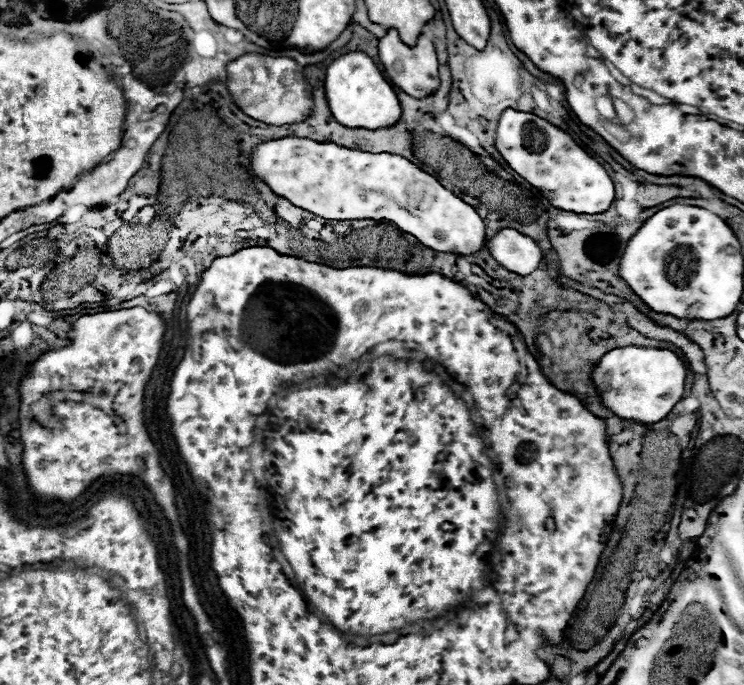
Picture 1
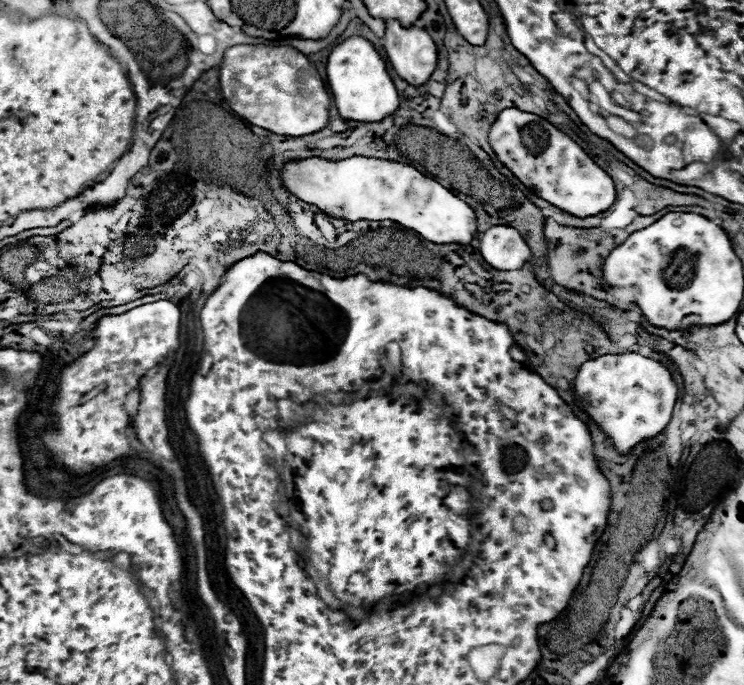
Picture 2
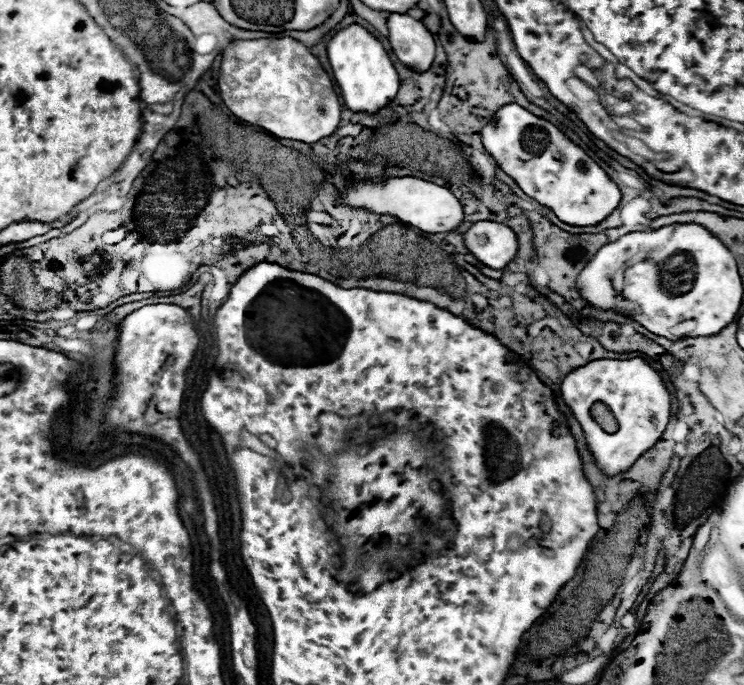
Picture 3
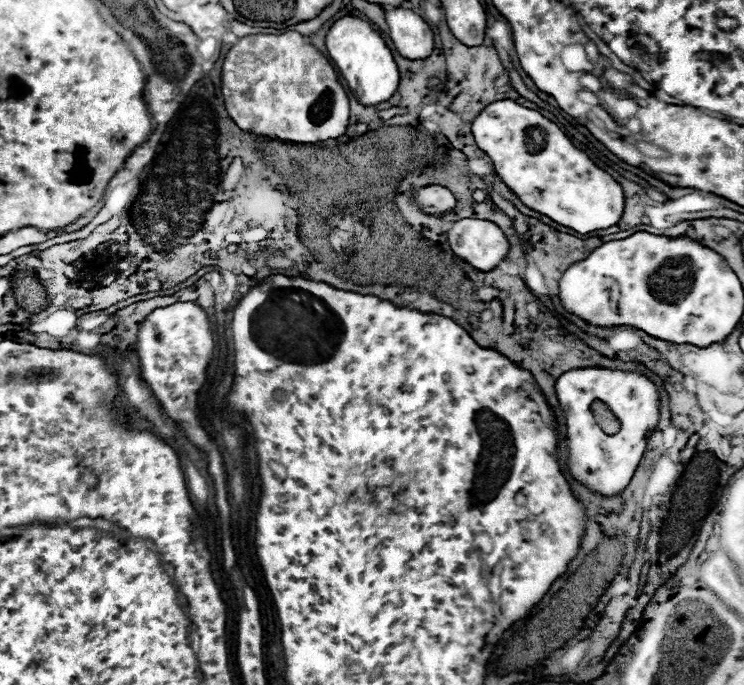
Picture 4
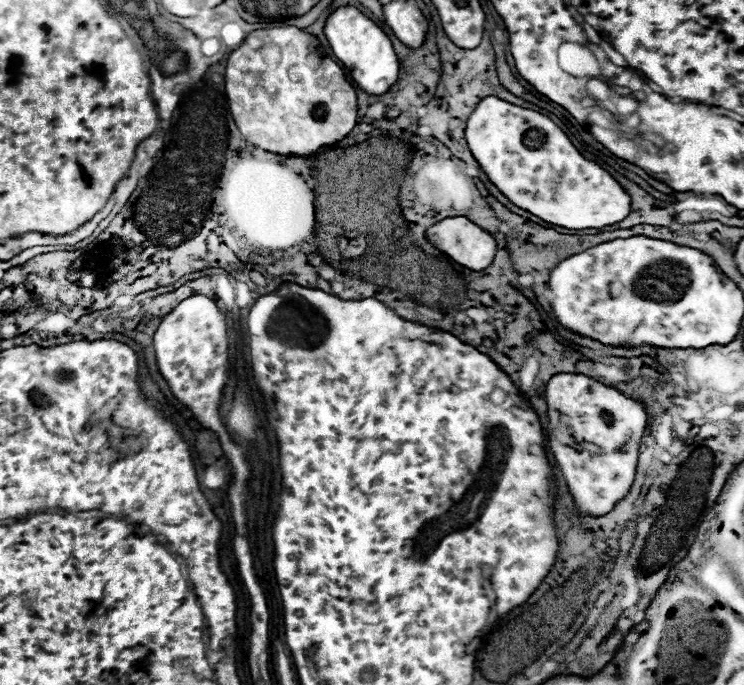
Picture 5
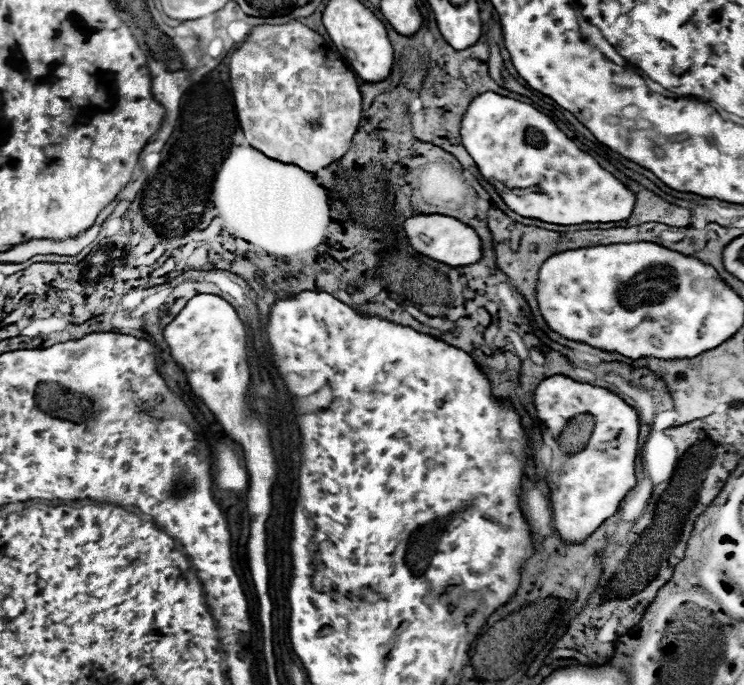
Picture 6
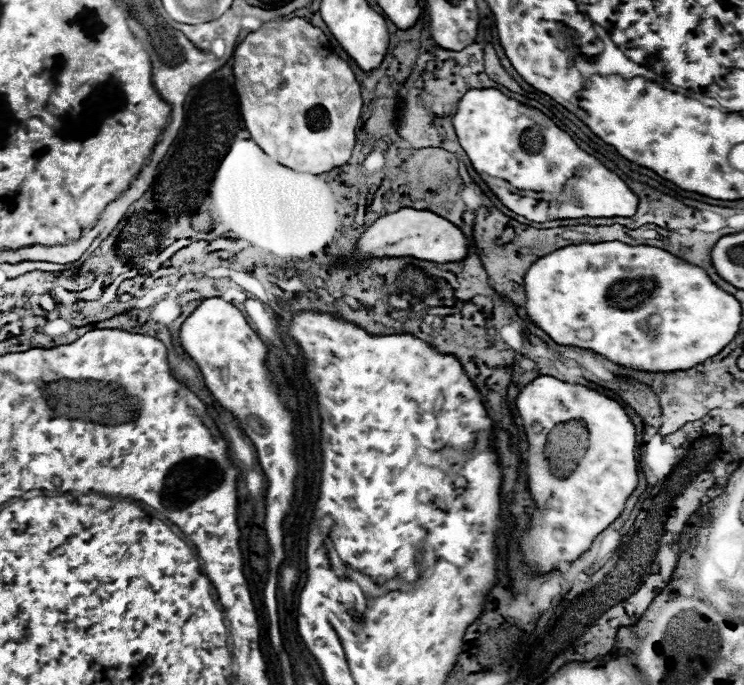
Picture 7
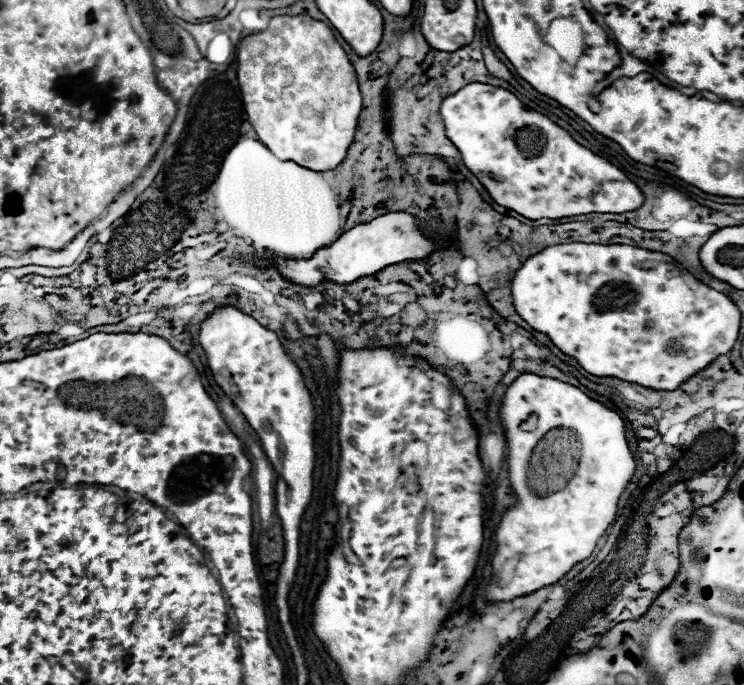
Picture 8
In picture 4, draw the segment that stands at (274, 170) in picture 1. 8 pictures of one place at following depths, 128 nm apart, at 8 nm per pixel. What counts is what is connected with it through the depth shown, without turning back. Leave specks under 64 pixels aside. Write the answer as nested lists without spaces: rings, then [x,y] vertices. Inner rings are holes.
[[[438,184],[420,188],[416,192],[416,202],[422,208],[422,212],[438,214],[438,216],[444,216],[446,212],[452,212],[456,208],[456,198],[452,196],[452,192]]]

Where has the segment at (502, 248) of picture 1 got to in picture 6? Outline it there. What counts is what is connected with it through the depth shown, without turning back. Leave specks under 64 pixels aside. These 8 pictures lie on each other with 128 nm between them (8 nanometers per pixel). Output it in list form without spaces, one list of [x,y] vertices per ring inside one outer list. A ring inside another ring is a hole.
[[[420,214],[420,216],[408,218],[402,224],[402,228],[416,252],[430,256],[438,262],[444,262],[448,266],[468,266],[468,264],[476,264],[482,258],[482,240],[476,234],[476,230],[452,216],[442,216],[442,214],[422,216]]]

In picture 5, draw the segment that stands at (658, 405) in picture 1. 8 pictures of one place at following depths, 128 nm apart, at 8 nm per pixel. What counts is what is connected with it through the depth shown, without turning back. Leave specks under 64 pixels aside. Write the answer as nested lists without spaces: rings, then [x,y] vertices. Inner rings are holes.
[[[584,374],[552,376],[546,386],[546,402],[550,416],[548,444],[580,514],[602,516],[610,512],[632,488],[638,448],[648,424],[646,406]],[[602,412],[610,412],[614,422],[606,424]]]

